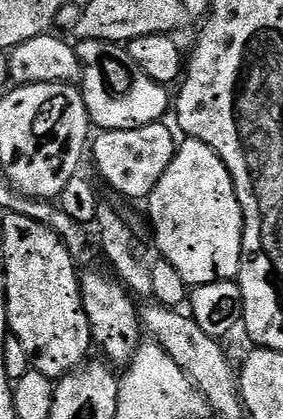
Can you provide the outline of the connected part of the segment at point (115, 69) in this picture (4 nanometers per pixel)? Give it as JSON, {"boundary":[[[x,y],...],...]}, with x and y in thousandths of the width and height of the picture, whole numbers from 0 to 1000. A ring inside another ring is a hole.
{"boundary":[[[272,98],[265,124],[286,153],[279,210],[314,267],[314,286],[346,310],[551,298],[580,282],[569,277],[594,260],[601,267],[601,215],[502,169],[477,141],[463,141],[438,105],[392,98]]]}

